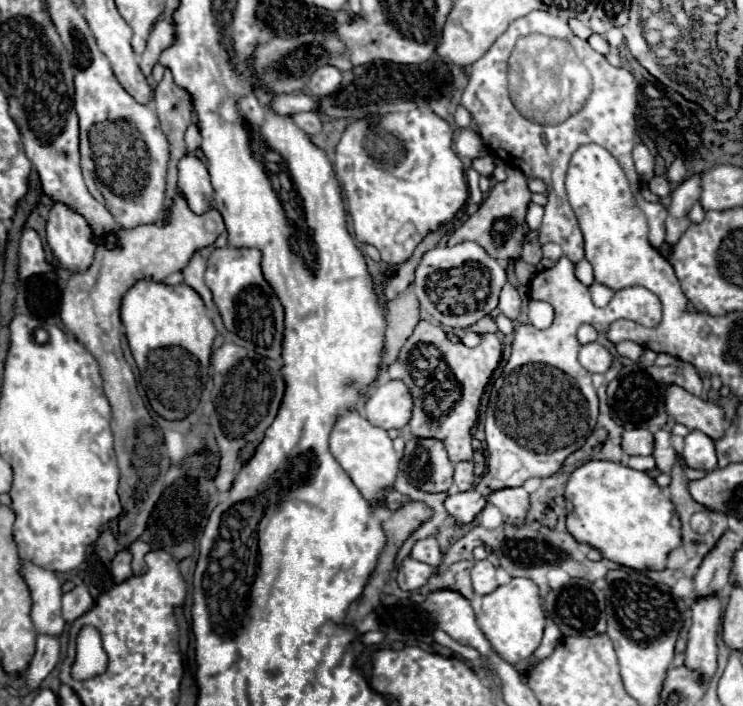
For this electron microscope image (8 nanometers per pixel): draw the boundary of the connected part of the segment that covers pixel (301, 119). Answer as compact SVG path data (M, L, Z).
M317 111L293 113L293 115L291 115L291 119L293 119L293 121L297 123L297 127L299 127L299 129L303 129L305 133L309 133L309 135L319 133L319 123L321 123L321 119L319 119Z

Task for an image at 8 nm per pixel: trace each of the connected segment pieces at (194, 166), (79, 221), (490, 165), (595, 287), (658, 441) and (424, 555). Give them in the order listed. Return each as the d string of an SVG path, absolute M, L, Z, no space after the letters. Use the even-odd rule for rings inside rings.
M185 155L179 163L179 189L187 197L191 211L205 213L213 203L213 187L207 163L197 155Z
M55 203L49 211L47 243L61 267L71 271L85 271L91 265L97 247L85 217L63 203Z
M485 155L485 157L477 157L473 161L473 169L479 173L479 175L485 175L485 177L491 177L491 173L495 171L495 159L493 155Z
M593 283L589 287L589 291L591 291L591 299L593 299L593 303L597 307L605 307L609 303L609 299L613 297L613 291L609 287L605 287L605 285L599 285L599 283Z
M659 429L659 431L653 433L653 437L655 437L653 457L657 461L657 467L659 467L659 471L669 473L671 467L673 467L673 463L675 463L675 459L677 459L677 453L675 453L675 449L671 445L671 435L667 431Z
M427 537L427 539L419 539L413 549L411 549L411 557L417 561L423 561L431 567L439 567L441 563L441 549L435 537Z

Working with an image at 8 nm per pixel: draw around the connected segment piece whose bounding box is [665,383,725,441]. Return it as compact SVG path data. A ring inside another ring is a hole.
M675 383L665 387L665 411L677 423L685 425L691 431L699 429L715 441L725 433L723 409L715 403L703 401L701 397L687 393L683 387L677 387Z

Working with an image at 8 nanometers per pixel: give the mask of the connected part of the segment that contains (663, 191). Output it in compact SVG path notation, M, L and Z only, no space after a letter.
M653 177L653 179L647 183L647 187L649 187L657 197L665 197L665 195L669 195L669 191L671 191L671 185L669 185L669 181L667 181L665 177Z

